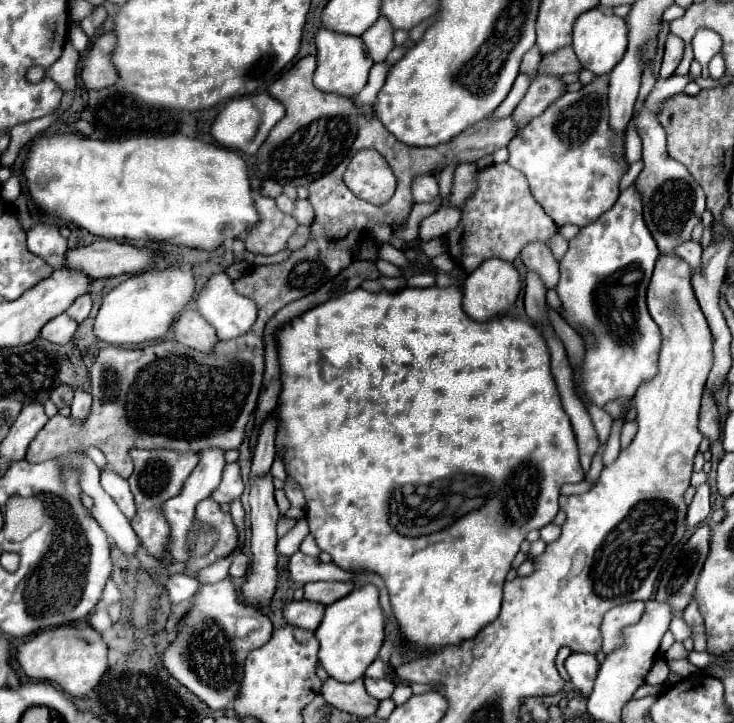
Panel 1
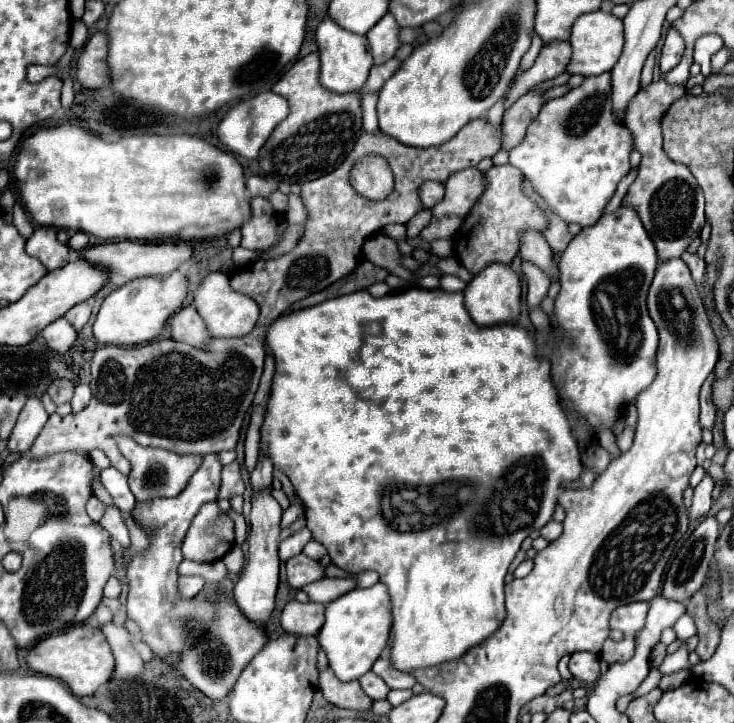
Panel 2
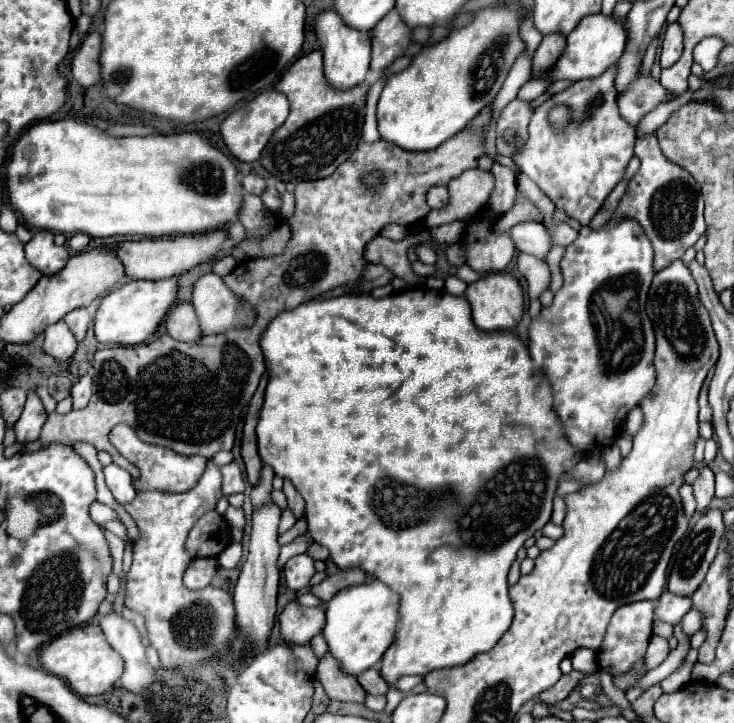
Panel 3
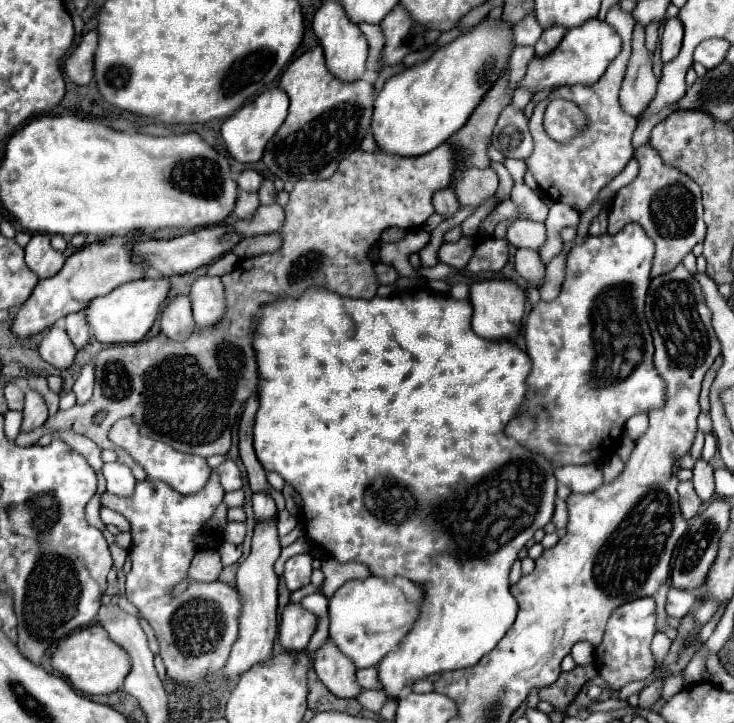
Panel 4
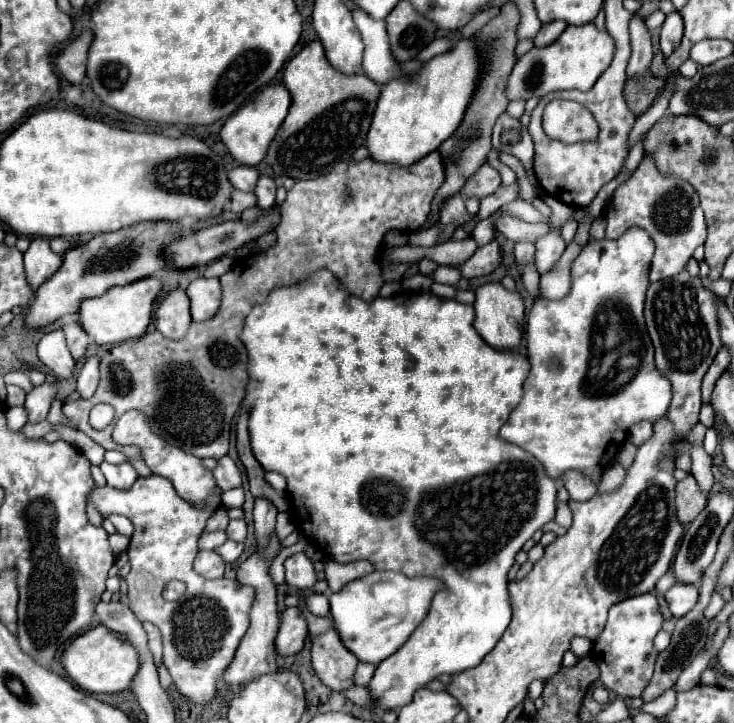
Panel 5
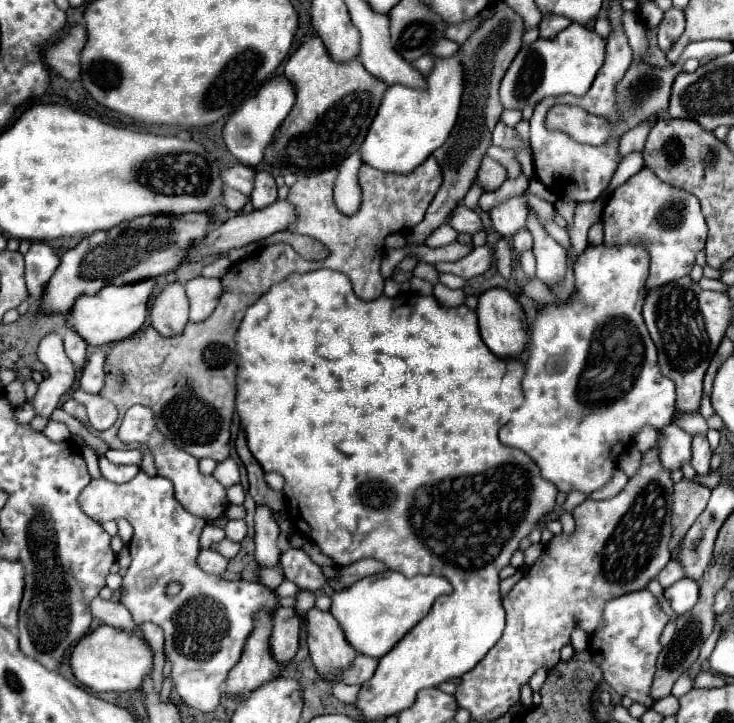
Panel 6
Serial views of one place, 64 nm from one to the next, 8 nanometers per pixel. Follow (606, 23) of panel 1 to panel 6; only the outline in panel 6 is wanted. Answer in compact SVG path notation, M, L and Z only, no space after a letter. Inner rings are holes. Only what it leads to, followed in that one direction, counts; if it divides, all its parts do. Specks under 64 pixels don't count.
M570 24L552 40L536 40L530 46L524 46L512 66L508 68L504 82L500 86L500 100L504 108L524 108L526 104L538 104L542 98L574 94L584 96L598 70L606 60L606 40L594 30L588 30L582 24Z

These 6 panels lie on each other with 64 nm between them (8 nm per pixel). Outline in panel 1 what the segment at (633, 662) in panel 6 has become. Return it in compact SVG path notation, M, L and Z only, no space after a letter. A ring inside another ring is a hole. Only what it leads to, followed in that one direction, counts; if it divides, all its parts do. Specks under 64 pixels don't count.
M636 600L636 602L624 602L620 606L614 606L604 614L600 632L602 632L602 650L606 654L620 644L620 630L640 620L642 612L644 612L644 602Z

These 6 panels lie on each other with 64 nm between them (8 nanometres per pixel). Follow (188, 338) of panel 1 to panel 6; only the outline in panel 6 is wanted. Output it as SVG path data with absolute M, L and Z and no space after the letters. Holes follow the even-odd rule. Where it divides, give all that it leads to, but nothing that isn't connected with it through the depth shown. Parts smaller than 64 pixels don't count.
M180 282L168 284L150 306L152 326L166 338L178 336L188 324L188 298Z

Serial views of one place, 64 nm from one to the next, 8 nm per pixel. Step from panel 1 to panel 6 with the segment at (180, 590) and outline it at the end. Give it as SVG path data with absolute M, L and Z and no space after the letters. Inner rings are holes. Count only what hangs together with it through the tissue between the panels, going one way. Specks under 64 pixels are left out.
M202 550L198 556L198 568L204 570L206 574L220 576L226 570L226 564L228 564L228 560L214 550Z

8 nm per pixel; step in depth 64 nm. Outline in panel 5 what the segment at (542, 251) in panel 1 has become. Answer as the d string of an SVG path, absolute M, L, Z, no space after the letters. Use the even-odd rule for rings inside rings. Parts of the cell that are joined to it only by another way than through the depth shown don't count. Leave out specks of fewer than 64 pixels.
M512 216L500 218L496 222L496 230L502 232L512 242L532 242L532 244L536 244L538 238L548 234L546 224L542 224L542 222L540 224L530 224L530 222L524 222L520 218L512 218Z

